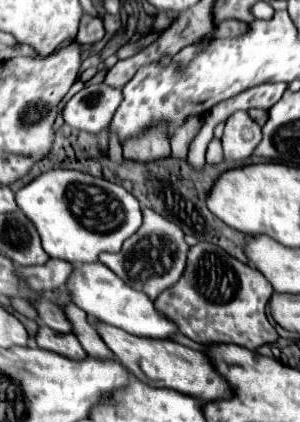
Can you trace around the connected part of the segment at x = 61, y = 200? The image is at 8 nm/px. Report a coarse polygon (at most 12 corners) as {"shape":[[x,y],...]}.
{"shape":[[54,168],[16,192],[44,252],[118,252],[142,226],[126,188]]}

